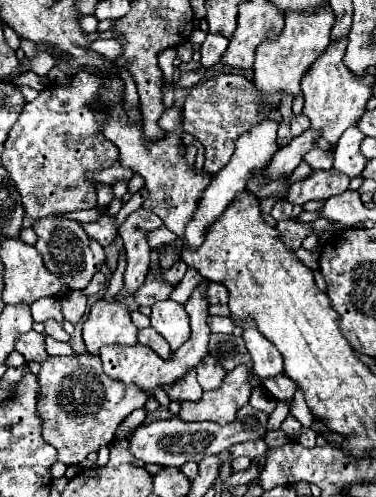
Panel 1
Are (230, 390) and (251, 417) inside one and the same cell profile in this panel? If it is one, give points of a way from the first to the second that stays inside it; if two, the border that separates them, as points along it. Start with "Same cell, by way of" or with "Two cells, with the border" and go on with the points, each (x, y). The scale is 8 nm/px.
Two cells, with the border (176, 416), (185, 422), (207, 421), (218, 425), (225, 425), (236, 420), (239, 410), (249, 403)

